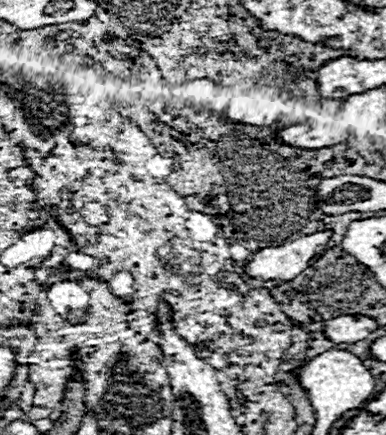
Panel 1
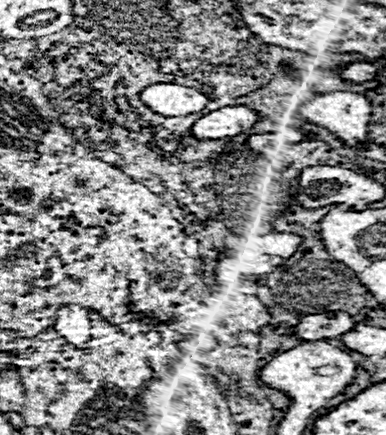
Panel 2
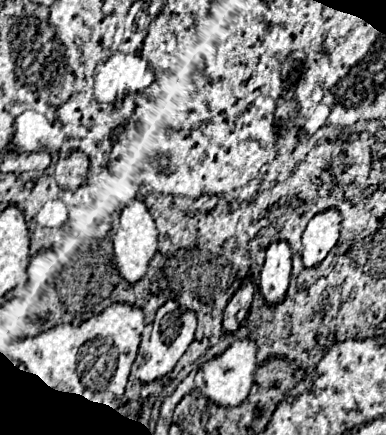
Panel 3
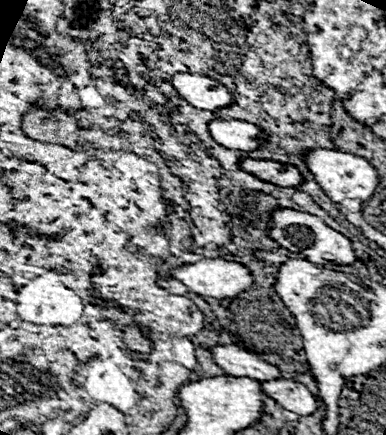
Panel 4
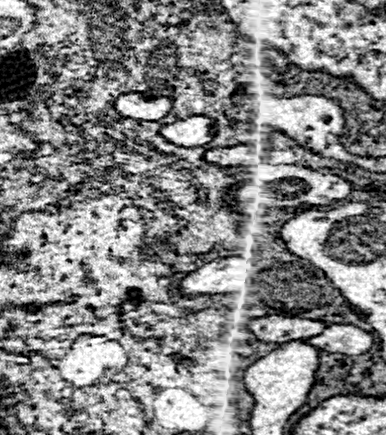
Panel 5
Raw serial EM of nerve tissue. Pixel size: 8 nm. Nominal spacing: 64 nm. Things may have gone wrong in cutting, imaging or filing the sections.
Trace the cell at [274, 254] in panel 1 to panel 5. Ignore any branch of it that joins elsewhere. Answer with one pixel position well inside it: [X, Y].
[227, 275]

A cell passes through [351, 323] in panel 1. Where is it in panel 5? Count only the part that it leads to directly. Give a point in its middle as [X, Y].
[269, 329]

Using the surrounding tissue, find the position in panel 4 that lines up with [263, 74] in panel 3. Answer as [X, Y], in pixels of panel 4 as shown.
[52, 156]

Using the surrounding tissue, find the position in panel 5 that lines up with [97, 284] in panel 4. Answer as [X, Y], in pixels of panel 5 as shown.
[129, 320]

